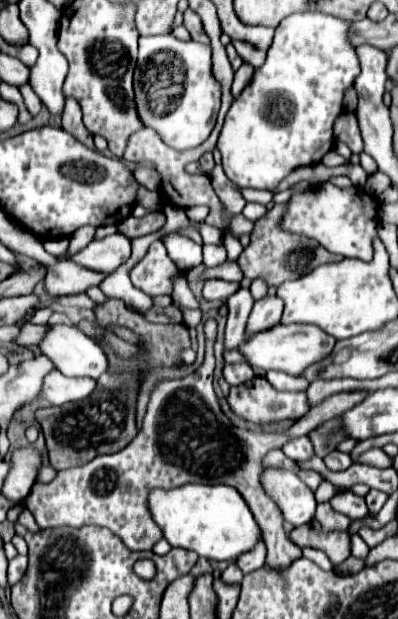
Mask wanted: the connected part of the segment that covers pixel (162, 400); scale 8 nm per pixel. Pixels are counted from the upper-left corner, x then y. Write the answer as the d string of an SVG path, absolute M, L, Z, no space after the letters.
M210 318L203 323L204 335L206 340L206 354L202 366L186 376L184 380L166 380L162 384L156 386L156 390L150 396L150 404L148 404L148 412L144 416L144 424L140 434L120 452L116 454L104 454L98 456L94 460L90 460L86 466L76 466L76 468L68 468L56 474L56 478L48 484L36 482L32 486L32 492L26 498L26 508L34 514L36 522L40 528L56 528L56 526L102 526L112 530L130 550L138 552L138 550L150 550L160 538L162 538L162 530L154 524L150 512L148 512L148 492L152 488L176 488L188 482L198 482L198 484L228 484L234 486L242 498L246 500L248 508L252 510L260 530L262 530L262 538L266 542L268 554L266 554L266 566L274 566L274 570L282 570L282 566L290 566L290 562L294 562L294 558L302 556L302 550L290 542L288 534L284 532L282 524L282 514L278 510L278 506L264 494L262 486L260 486L260 472L262 472L262 458L268 450L272 448L282 448L282 444L288 438L296 438L296 436L306 436L310 430L318 428L322 422L344 414L346 410L354 408L358 402L362 402L362 398L366 398L368 392L364 390L356 390L356 392L340 392L334 394L330 398L326 398L324 402L320 402L318 406L310 408L286 434L266 434L266 432L252 432L252 430L240 430L236 426L230 424L230 420L222 414L220 406L218 406L218 398L214 394L213 387L213 371L214 371L214 342L217 336L217 322L214 318Z

